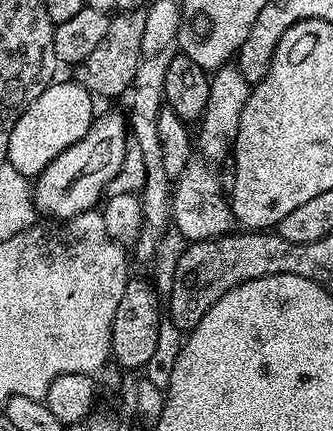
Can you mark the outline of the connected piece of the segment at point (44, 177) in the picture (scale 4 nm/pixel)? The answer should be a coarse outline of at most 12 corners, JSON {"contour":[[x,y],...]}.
{"contour":[[100,114],[34,176],[36,212],[92,210],[121,173],[128,120]]}

